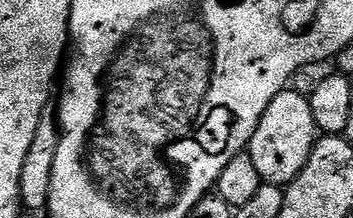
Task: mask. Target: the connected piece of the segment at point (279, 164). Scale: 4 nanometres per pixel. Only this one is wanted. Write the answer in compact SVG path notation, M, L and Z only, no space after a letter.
M293 90L279 92L271 105L267 105L267 113L263 113L247 148L251 161L255 161L255 169L259 169L262 183L274 183L279 188L293 183L295 177L303 173L313 152L313 144L319 138L308 98Z

